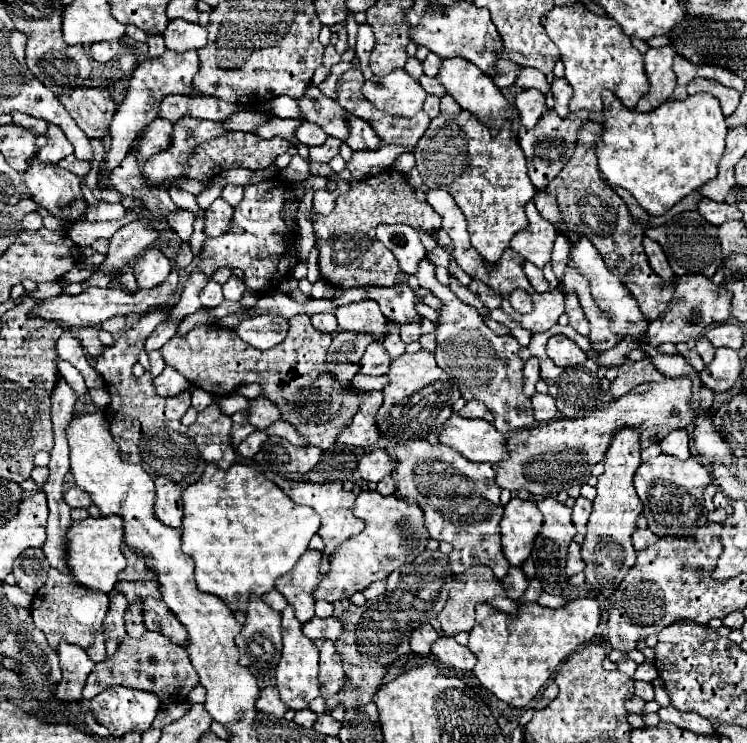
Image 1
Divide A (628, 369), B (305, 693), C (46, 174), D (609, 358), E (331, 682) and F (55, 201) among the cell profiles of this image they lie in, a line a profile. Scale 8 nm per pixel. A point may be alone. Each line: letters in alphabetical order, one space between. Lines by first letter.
A
B
C F
D
E

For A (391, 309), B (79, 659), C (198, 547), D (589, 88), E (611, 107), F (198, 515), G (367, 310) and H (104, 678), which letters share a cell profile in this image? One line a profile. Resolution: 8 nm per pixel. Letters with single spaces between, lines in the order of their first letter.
A
B
C F
D
E
G
H

